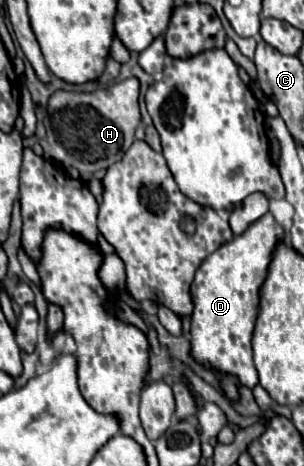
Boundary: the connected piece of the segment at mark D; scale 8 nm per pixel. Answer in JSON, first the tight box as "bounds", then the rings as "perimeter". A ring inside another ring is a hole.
{"bounds":[192,213,284,389],"perimeter":[[[272,213],[254,221],[242,235],[224,243],[208,255],[192,283],[192,353],[206,367],[238,375],[240,383],[254,389],[258,373],[252,361],[252,335],[260,307],[260,289],[268,277],[268,265],[274,249],[284,241],[284,227]],[[278,225],[278,227],[276,227]]]}

